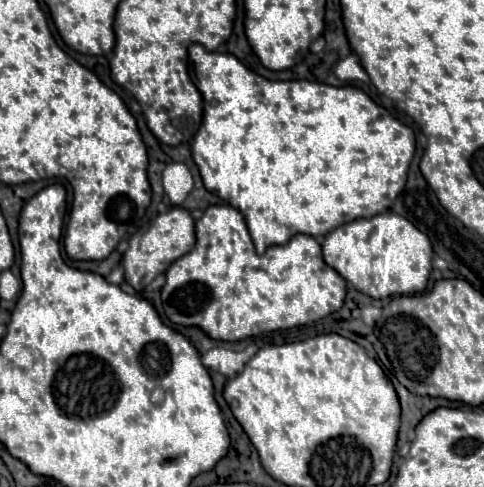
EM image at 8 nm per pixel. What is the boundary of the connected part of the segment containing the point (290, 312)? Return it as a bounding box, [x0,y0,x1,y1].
[160,204,346,342]

